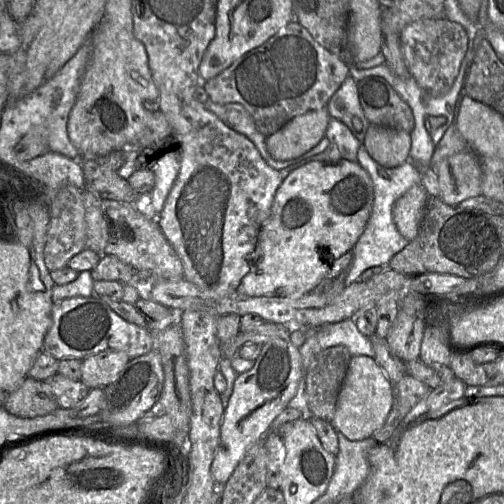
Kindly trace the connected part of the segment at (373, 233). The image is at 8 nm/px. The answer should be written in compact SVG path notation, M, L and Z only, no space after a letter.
M360 146L358 149L357 162L369 174L373 185L374 197L370 217L364 231L352 249L353 258L349 267L341 273L339 277L333 280L324 280L313 292L339 294L345 287L358 281L358 278L368 268L387 266L391 258L409 243L409 241L399 233L393 221L392 209L394 203L403 194L412 186L421 182L420 169L410 160L395 168L385 168L371 157L363 146Z

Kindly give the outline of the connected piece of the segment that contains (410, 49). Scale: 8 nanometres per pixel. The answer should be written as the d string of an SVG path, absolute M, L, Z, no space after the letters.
M445 17L418 20L402 30L399 41L407 69L418 85L432 97L448 92L467 51L468 38L463 27Z

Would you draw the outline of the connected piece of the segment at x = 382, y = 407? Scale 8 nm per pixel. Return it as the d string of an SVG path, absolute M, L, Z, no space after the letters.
M365 355L352 356L339 392L334 418L330 423L347 439L359 441L382 427L393 403L392 383L376 361Z

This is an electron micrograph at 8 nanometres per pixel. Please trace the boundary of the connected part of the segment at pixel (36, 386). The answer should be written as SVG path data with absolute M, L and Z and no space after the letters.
M29 376L17 389L8 394L3 407L10 414L23 418L46 416L60 408L55 395L46 382L31 378Z

